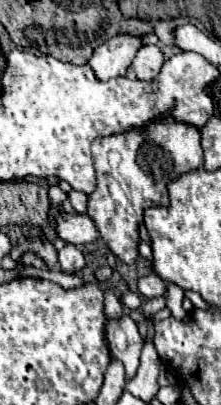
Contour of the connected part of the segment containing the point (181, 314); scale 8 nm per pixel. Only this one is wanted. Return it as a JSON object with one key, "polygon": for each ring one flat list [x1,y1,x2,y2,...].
{"polygon":[[169,283,167,285,167,295,165,295,165,299,167,299,167,309,171,311,171,315,175,317,175,319,187,319,187,311,183,309,183,289,181,287,177,287,177,285,173,285,173,283]]}

